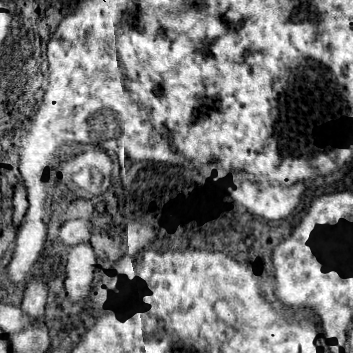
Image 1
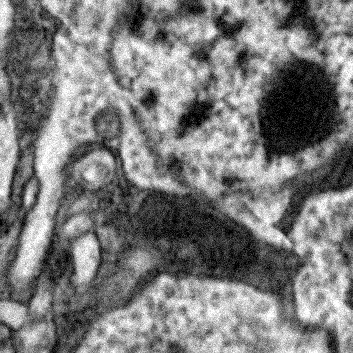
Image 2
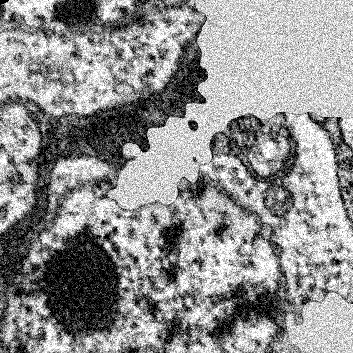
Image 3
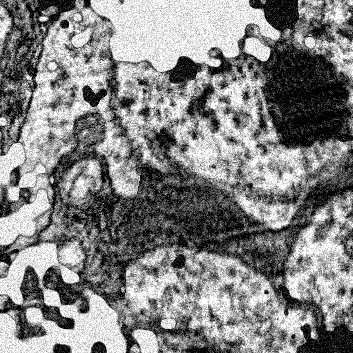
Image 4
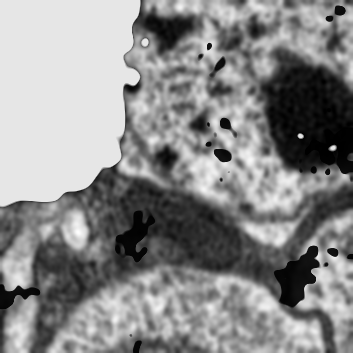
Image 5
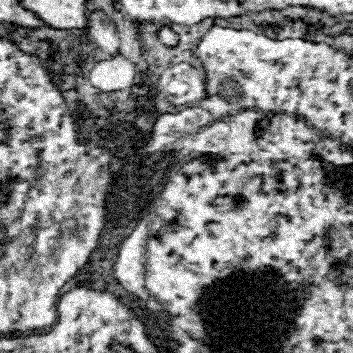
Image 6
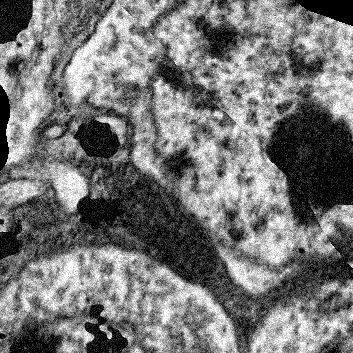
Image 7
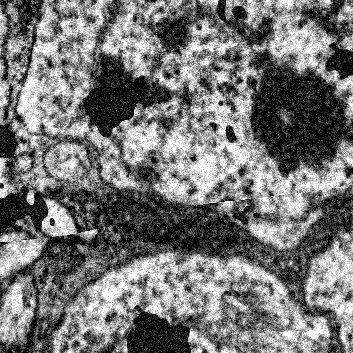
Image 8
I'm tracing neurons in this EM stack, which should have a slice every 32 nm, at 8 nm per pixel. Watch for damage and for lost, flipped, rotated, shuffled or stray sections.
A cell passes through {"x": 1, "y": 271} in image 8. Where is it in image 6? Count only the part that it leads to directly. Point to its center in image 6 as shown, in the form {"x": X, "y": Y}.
{"x": 101, "y": 29}

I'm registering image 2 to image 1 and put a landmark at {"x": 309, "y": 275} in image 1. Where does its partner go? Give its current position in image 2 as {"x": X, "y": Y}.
{"x": 324, "y": 297}

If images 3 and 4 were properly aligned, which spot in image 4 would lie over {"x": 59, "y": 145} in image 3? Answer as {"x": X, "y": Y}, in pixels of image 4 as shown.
{"x": 272, "y": 244}

